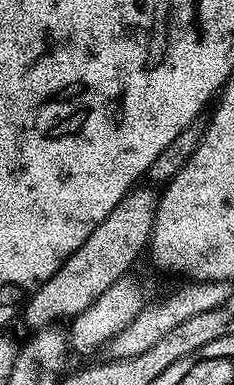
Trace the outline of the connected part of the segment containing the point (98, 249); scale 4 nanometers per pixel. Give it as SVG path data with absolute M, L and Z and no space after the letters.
M136 186L127 192L125 198L121 198L121 202L109 210L109 218L105 218L105 222L101 222L101 226L97 226L89 238L85 238L78 250L60 266L57 274L53 274L49 282L42 284L33 293L21 312L22 319L27 319L31 330L46 328L65 316L73 318L81 314L93 306L93 302L97 302L97 298L101 298L101 294L105 294L105 290L109 290L117 278L128 275L134 269L131 267L135 259L142 252L144 255L150 245L160 197L158 191L143 187Z

